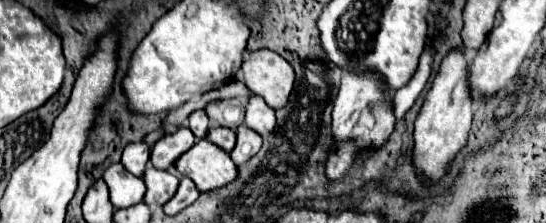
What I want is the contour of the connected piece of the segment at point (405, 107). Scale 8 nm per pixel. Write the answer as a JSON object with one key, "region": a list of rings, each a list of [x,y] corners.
{"region":[[[425,46],[425,52],[423,52],[423,56],[419,60],[419,68],[415,72],[415,78],[411,78],[409,86],[397,90],[397,94],[393,96],[393,112],[395,112],[397,120],[401,120],[409,112],[409,108],[415,104],[415,100],[419,98],[419,94],[427,86],[427,80],[429,80],[429,74],[431,74],[433,54],[435,54],[433,48]]]}

